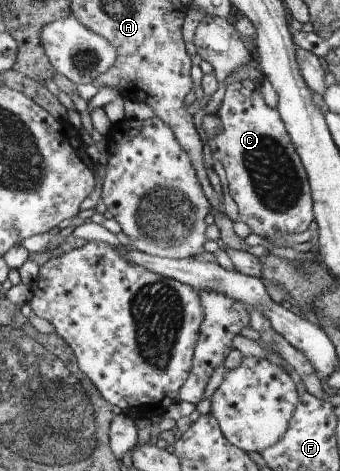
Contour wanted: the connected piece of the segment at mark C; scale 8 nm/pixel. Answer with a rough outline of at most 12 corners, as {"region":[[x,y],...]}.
{"region":[[260,83],[228,84],[209,141],[238,221],[312,223],[312,187]]}

